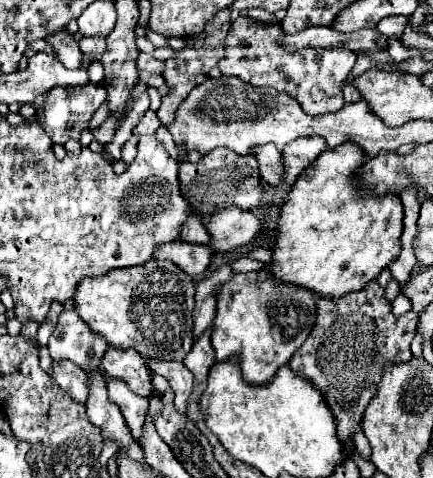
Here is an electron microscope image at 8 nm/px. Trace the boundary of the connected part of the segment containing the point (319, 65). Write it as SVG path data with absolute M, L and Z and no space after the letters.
M237 17L227 35L225 57L219 61L219 69L225 75L237 75L255 87L273 87L303 107L309 115L339 111L345 105L343 85L357 61L357 53L335 47L331 51L317 51L317 47L305 47L305 51L285 51L277 39L285 31L279 23L265 23L251 17Z

